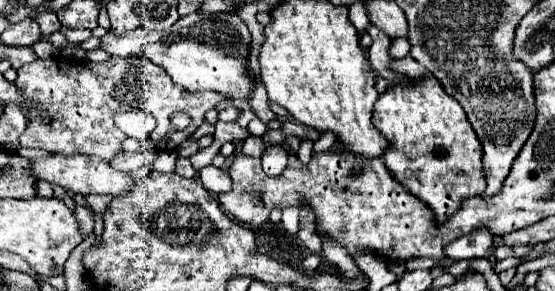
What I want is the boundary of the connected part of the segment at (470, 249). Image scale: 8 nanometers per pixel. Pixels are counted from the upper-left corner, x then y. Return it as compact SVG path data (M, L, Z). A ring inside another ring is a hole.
M472 232L468 236L460 236L448 246L444 246L444 256L450 260L466 260L466 258L484 258L490 250L492 234L490 232Z

